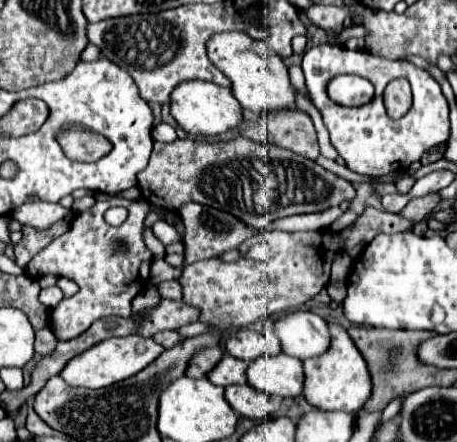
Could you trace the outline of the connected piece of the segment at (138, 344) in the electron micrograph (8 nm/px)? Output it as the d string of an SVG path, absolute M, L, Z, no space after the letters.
M123 336L123 338L109 338L99 342L97 346L85 350L83 354L75 356L67 362L67 366L61 370L61 378L69 386L81 386L81 388L105 388L109 384L121 382L145 366L149 366L165 348L153 338L141 338L141 336Z

